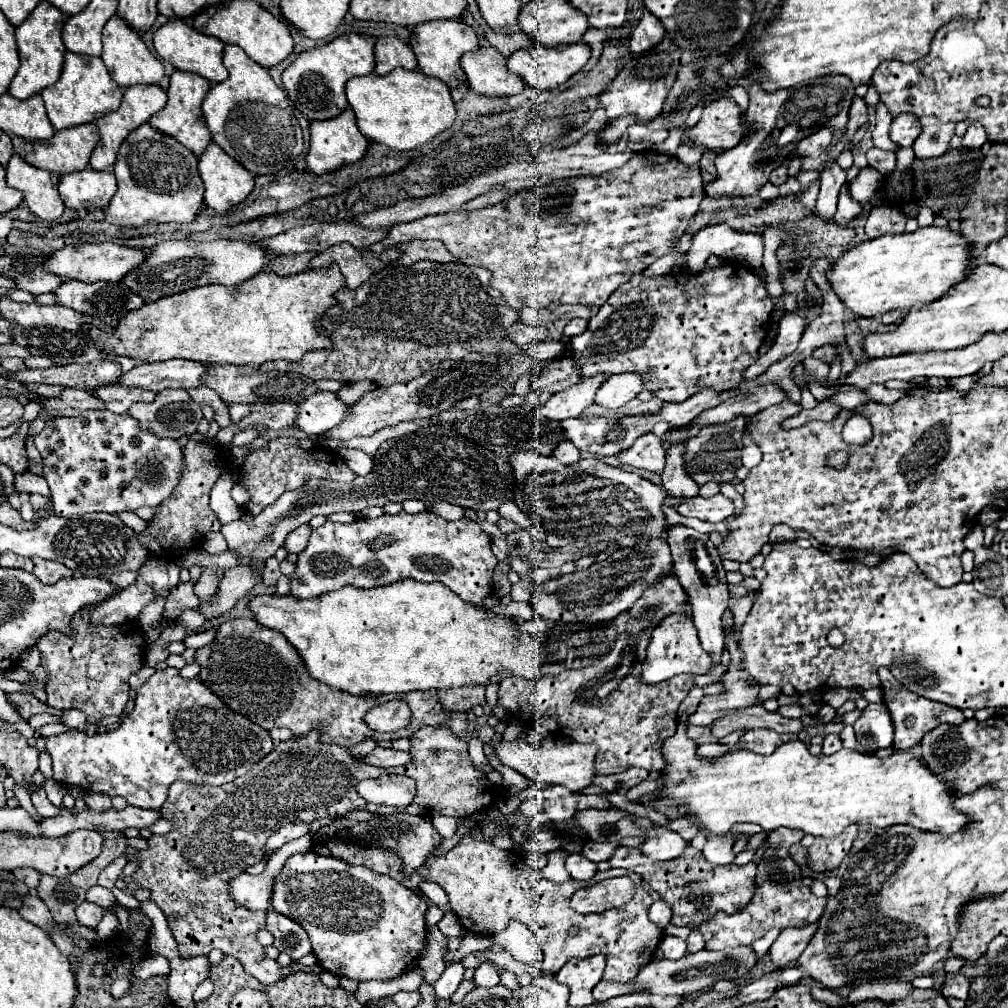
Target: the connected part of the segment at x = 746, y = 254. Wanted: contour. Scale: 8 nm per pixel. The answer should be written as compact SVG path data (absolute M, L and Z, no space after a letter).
M726 223L720 225L708 225L704 229L700 229L698 233L694 233L692 245L690 249L684 253L684 261L682 261L682 271L696 275L704 269L706 261L710 255L722 257L722 259L730 259L730 261L744 261L752 267L752 271L758 275L760 281L764 281L764 271L762 271L762 235L756 233L738 233L734 229L730 229Z

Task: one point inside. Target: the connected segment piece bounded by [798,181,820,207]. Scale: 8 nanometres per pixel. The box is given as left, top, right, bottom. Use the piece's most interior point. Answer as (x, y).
(808, 198)

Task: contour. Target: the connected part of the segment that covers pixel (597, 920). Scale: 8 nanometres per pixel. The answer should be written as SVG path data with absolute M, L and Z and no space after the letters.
M464 835L462 841L452 847L450 851L442 853L442 855L434 855L428 857L428 861L414 871L412 875L400 875L402 865L400 865L400 857L398 853L390 851L390 849L382 849L382 847L364 847L358 841L346 841L346 839L314 839L312 849L318 855L326 855L326 857L336 857L342 859L350 865L364 865L376 873L388 875L396 881L400 881L402 885L406 885L408 889L416 891L418 885L422 881L432 881L438 883L446 895L448 895L448 905L450 909L458 915L458 919L462 921L462 925L466 927L466 931L476 933L476 935L494 935L500 933L508 927L510 921L518 919L520 923L528 925L530 929L534 929L536 937L540 939L543 950L542 968L549 974L556 974L568 959L576 959L576 957L590 957L594 953L602 953L606 957L606 969L604 969L604 981L620 981L626 983L632 977L638 975L640 967L644 963L650 963L654 957L654 951L658 947L658 943L662 941L662 929L658 925L654 925L648 919L648 909L652 905L652 897L648 891L638 891L626 905L622 907L607 910L603 913L590 913L590 915L580 915L570 907L570 899L574 895L574 891L578 889L578 881L570 879L566 883L554 883L550 879L544 877L542 871L530 867L528 863L524 863L520 859L520 855L516 851L504 851L498 849L492 839L476 839L472 835Z

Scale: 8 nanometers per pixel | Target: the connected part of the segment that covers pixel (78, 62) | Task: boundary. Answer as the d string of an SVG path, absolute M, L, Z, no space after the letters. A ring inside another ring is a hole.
M66 51L64 57L64 69L56 85L46 87L42 91L42 99L46 105L46 113L54 129L66 129L74 125L92 123L98 117L112 113L118 109L122 101L122 89L114 83L110 77L106 65L100 57L88 57L88 55L76 55L72 51Z

